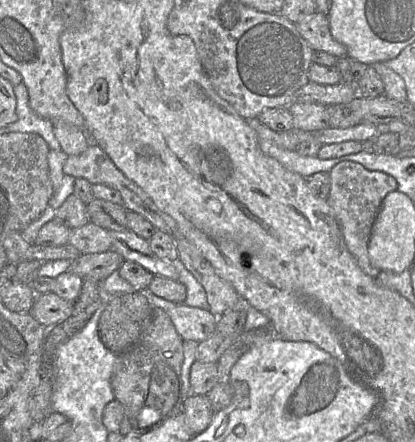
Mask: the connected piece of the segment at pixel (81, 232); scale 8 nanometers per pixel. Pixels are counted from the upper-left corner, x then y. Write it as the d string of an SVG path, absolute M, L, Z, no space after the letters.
M91 222L71 229L68 244L75 247L80 254L103 253L112 249L110 231Z

